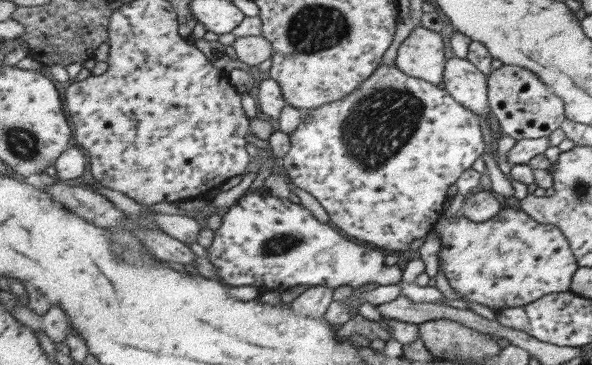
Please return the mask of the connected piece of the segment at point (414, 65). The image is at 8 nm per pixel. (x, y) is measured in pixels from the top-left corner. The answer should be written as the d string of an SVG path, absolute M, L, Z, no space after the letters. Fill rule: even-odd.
M420 23L398 49L395 64L411 77L439 85L444 83L447 60L443 37Z

